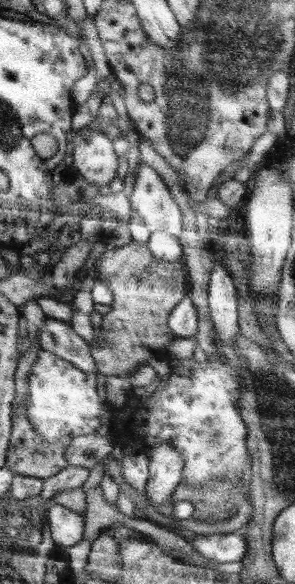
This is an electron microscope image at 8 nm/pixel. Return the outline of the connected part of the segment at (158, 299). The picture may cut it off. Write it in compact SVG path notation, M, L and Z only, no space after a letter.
M132 240L120 248L106 250L94 263L94 269L97 270L98 274L97 278L107 282L113 294L113 301L110 304L112 310L103 314L100 327L102 336L96 335L94 332L93 343L89 346L98 373L106 376L131 376L142 365L148 364L154 358L156 360L169 360L166 346L174 342L178 336L168 326L168 315L188 294L188 279L186 279L186 271L182 269L185 267L183 259L168 262L161 258L154 258L147 247L147 243L137 243Z

